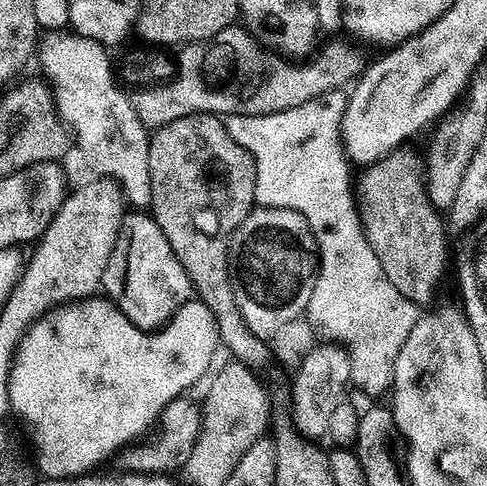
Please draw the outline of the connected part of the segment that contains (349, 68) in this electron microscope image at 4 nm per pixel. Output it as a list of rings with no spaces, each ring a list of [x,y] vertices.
[[[244,25],[223,28],[205,39],[211,48],[207,54],[203,48],[199,64],[203,102],[207,102],[205,114],[267,116],[271,112],[299,108],[299,104],[307,104],[307,100],[315,100],[315,96],[348,87],[363,69],[358,47],[349,42],[329,42],[326,46],[324,43],[308,60],[297,61],[266,50]]]

